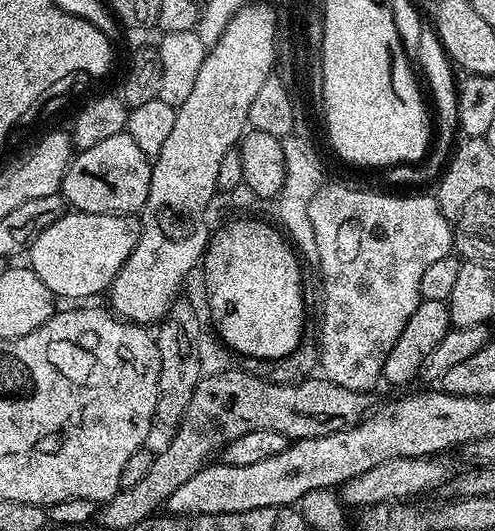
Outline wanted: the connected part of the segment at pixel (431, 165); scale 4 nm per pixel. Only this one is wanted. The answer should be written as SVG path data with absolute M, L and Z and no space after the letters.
M426 27L420 35L420 42L418 49L415 53L416 63L419 67L421 76L422 73L426 79L427 92L432 95L430 101L434 110L434 125L436 128L436 138L431 144L430 150L427 152L427 156L423 159L423 162L417 164L395 164L385 170L386 181L390 185L396 185L398 189L406 189L408 185L422 185L431 180L437 180L442 171L445 170L445 166L452 153L454 140L452 141L458 131L458 81L456 71L450 59L446 55L446 50L443 49L442 43L439 41L439 37L435 34L433 28Z

